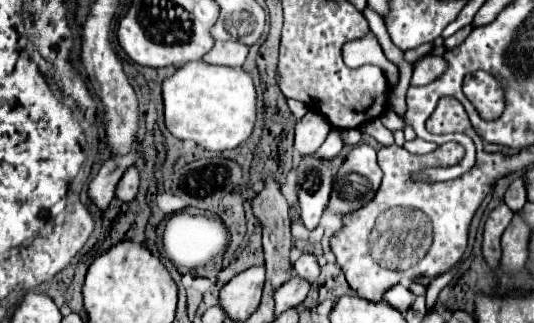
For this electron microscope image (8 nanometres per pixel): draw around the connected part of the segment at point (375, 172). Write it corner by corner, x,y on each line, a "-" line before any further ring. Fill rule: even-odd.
367,144
355,146
333,178
333,192
329,198
331,212
347,214
365,206
381,184
381,168
375,150

